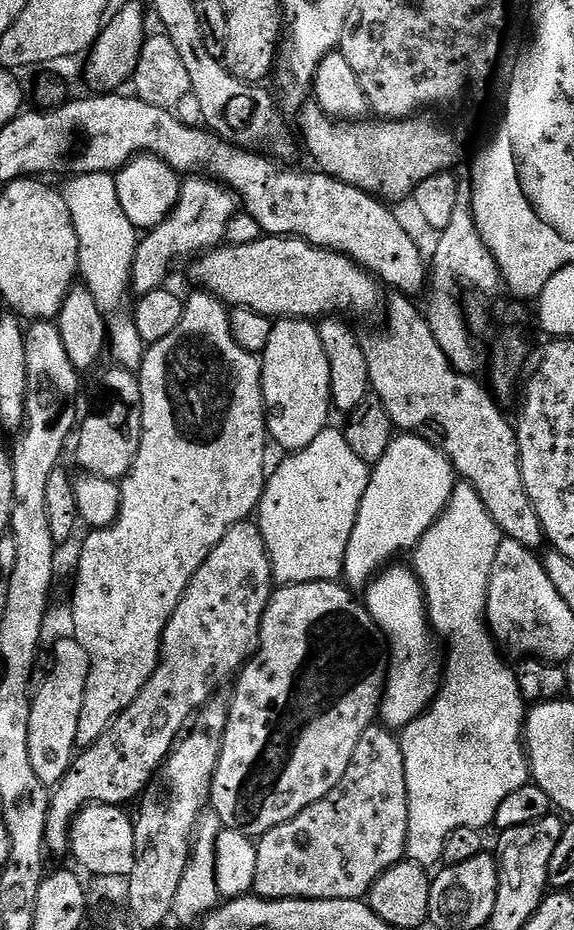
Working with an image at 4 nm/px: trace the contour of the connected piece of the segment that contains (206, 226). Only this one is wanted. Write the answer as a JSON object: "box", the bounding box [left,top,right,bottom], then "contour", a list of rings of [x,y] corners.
{"box":[131,174,238,297],"contour":[[[200,174],[185,179],[181,183],[180,197],[172,213],[157,228],[149,228],[140,236],[132,267],[131,291],[141,297],[153,292],[155,288],[165,287],[164,279],[171,274],[172,267],[179,260],[187,261],[217,247],[223,241],[226,222],[230,222],[237,211],[238,201],[235,195],[215,180]]]}

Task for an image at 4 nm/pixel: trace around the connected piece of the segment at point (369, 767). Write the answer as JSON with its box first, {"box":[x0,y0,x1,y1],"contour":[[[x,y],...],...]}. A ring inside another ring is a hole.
{"box":[252,726,408,900],"contour":[[[373,726],[358,738],[354,758],[350,758],[342,782],[338,782],[326,798],[302,810],[302,814],[290,822],[274,826],[274,830],[259,837],[252,892],[262,900],[358,900],[367,897],[374,882],[405,859],[407,837],[408,795],[402,746],[395,731]]]}

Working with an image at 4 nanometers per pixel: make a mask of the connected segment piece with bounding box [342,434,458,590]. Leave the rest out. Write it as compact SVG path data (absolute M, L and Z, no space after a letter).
M400 434L386 446L386 454L377 464L371 465L366 494L362 494L362 506L358 506L358 518L350 534L350 546L346 546L343 583L349 589L364 590L373 581L378 572L387 568L397 558L399 552L411 553L417 542L430 530L432 523L440 517L452 496L458 477L452 471L452 461L448 460L432 444L427 444L420 436Z

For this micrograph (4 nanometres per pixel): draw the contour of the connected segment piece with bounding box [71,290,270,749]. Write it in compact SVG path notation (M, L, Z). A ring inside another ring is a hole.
M203 290L193 291L192 297L187 297L184 300L184 309L182 310L182 319L178 321L178 327L171 334L166 334L166 338L162 338L162 342L151 345L145 351L144 361L138 369L140 377L140 389L142 390L142 434L140 435L140 449L132 463L132 469L124 475L124 479L119 481L120 486L120 517L114 521L111 528L97 528L87 533L88 537L84 540L84 545L80 548L80 561L76 564L76 585L72 588L72 632L71 635L82 646L82 650L86 650L88 655L88 681L86 682L86 694L82 698L82 714L78 714L78 738L77 745L81 749L89 748L94 742L98 742L98 738L102 738L102 734L106 734L106 730L115 720L120 717L122 710L126 710L126 706L130 706L130 702L134 702L134 698L138 698L138 694L146 686L146 682L154 674L156 665L160 662L160 639L164 636L166 626L170 622L170 618L174 614L174 610L178 606L178 602L182 602L182 594L186 594L186 586L190 586L190 578L194 578L194 574L198 574L198 566L202 566L202 562L206 562L206 558L210 558L213 548L218 546L218 542L222 542L222 538L230 531L238 522L249 519L259 509L260 499L264 493L264 485L266 483L266 468L264 472L264 459L268 456L268 448L270 449L270 437L268 435L268 421L264 410L264 395L262 394L262 382L260 381L260 365L262 363L260 356L251 356L246 350L242 350L242 346L238 346L238 342L234 342L232 331L230 330L230 322L228 321L229 309L226 307L223 300L219 300L213 296L211 292Z

